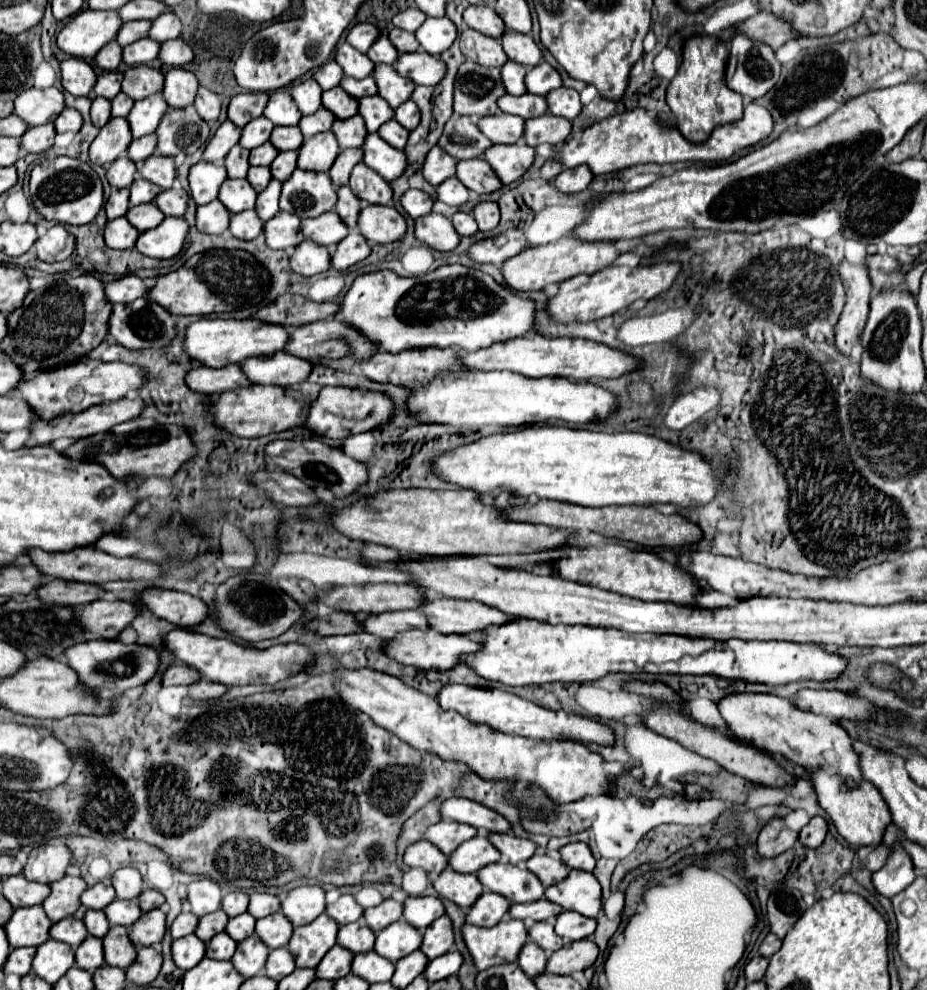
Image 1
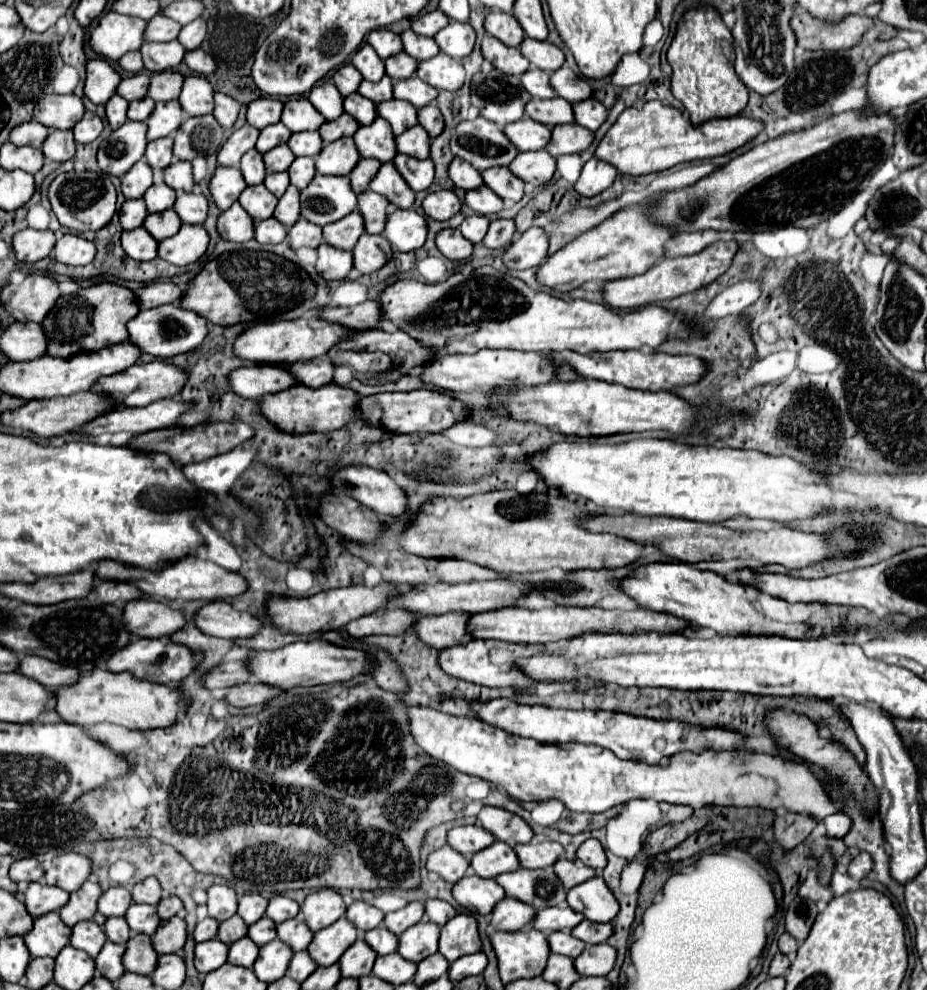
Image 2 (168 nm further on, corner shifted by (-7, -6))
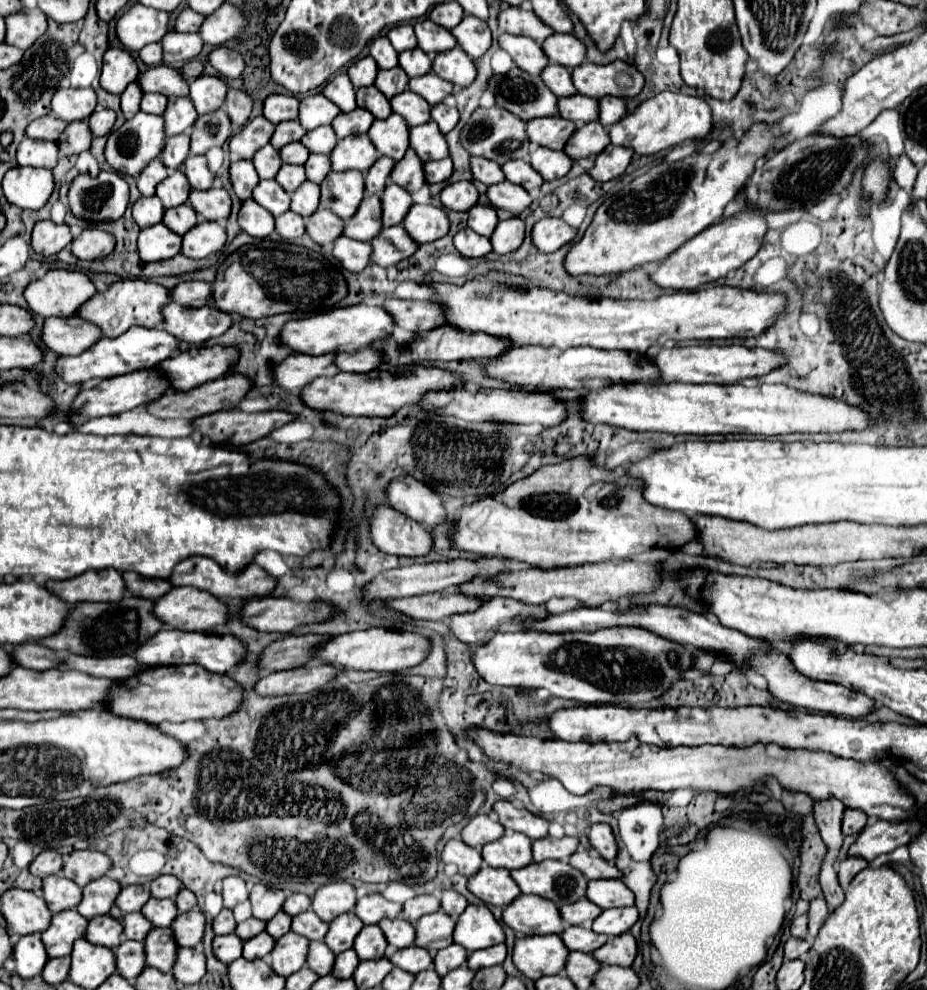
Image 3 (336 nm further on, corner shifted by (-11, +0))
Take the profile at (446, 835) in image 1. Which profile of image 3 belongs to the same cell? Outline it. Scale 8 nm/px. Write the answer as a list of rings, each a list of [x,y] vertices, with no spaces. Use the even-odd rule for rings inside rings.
[[[477,815],[469,821],[469,825],[463,829],[461,837],[463,841],[469,845],[469,847],[475,847],[475,849],[481,849],[483,845],[491,843],[491,841],[497,841],[499,837],[503,837],[505,829],[501,823],[495,823],[491,821],[487,815]]]

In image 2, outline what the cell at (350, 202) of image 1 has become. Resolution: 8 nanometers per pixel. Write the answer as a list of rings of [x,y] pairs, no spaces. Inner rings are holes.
[[[363,191],[359,195],[359,205],[357,209],[363,215],[365,221],[365,231],[371,235],[377,235],[383,231],[385,225],[385,217],[387,217],[387,199],[381,197],[379,193],[373,191]]]

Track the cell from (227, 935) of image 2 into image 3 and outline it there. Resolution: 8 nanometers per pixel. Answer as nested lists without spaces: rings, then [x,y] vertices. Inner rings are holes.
[[[249,917],[247,921],[243,921],[243,923],[239,923],[239,925],[237,925],[235,935],[239,935],[243,941],[247,941],[247,939],[251,939],[251,937],[255,937],[255,935],[263,933],[263,931],[265,931],[265,927],[267,927],[267,923],[265,923],[265,921],[255,919],[255,917]]]

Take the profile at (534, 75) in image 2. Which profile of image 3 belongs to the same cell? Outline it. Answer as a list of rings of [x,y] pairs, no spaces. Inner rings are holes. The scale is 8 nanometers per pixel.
[[[557,63],[547,65],[547,69],[541,73],[541,79],[559,97],[571,97],[571,95],[577,93],[577,89],[573,85],[573,79],[571,79],[571,69],[567,69],[563,65],[557,65]]]

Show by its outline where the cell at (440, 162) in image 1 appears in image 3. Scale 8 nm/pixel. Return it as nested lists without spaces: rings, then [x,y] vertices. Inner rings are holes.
[[[473,157],[471,159],[471,171],[473,171],[473,177],[477,181],[485,183],[485,185],[495,185],[495,183],[505,181],[501,165],[495,163],[495,161],[483,159],[483,157]]]

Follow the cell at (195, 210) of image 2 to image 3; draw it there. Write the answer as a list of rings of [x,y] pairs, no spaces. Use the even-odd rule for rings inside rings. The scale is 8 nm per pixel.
[[[207,189],[207,191],[191,191],[189,195],[195,211],[207,221],[227,219],[231,213],[231,197],[225,189]]]

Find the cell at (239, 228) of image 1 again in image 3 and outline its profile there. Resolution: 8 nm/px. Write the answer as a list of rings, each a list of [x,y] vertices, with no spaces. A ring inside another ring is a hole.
[[[287,211],[285,215],[279,215],[275,219],[275,231],[283,239],[297,239],[305,235],[305,219],[293,211]]]

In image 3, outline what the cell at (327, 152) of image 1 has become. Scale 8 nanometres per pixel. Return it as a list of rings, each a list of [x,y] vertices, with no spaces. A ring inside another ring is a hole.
[[[365,133],[339,141],[337,147],[331,151],[331,163],[335,171],[357,169],[361,173],[367,173],[379,157],[379,151]]]

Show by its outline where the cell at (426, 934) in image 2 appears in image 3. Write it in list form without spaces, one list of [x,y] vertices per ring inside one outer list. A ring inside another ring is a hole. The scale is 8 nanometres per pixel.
[[[437,911],[437,913],[429,913],[423,915],[417,923],[417,939],[415,945],[437,953],[439,949],[445,949],[447,945],[453,943],[453,929],[455,929],[455,919],[451,919],[447,913]]]

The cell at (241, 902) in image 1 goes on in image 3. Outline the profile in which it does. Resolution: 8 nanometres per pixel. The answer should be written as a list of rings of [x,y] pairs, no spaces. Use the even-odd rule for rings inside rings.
[[[257,883],[251,889],[251,905],[253,905],[253,917],[269,921],[277,911],[281,911],[283,901],[287,899],[283,889],[271,889],[263,883]]]

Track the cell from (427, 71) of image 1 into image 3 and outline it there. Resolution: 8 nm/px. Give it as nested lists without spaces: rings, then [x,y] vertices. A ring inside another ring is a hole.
[[[457,45],[455,49],[443,51],[435,57],[433,73],[437,73],[441,79],[453,85],[467,87],[475,81],[477,69],[475,69],[475,63],[469,59],[469,55]]]

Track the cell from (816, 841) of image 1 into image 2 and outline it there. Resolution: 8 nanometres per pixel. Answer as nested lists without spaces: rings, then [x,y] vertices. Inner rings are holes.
[[[835,813],[835,815],[825,817],[825,819],[823,819],[823,825],[825,825],[825,829],[827,829],[827,837],[837,837],[837,839],[841,839],[841,837],[847,835],[847,831],[849,831],[849,827],[851,827],[851,819],[849,819],[847,815],[843,815],[843,813]]]

